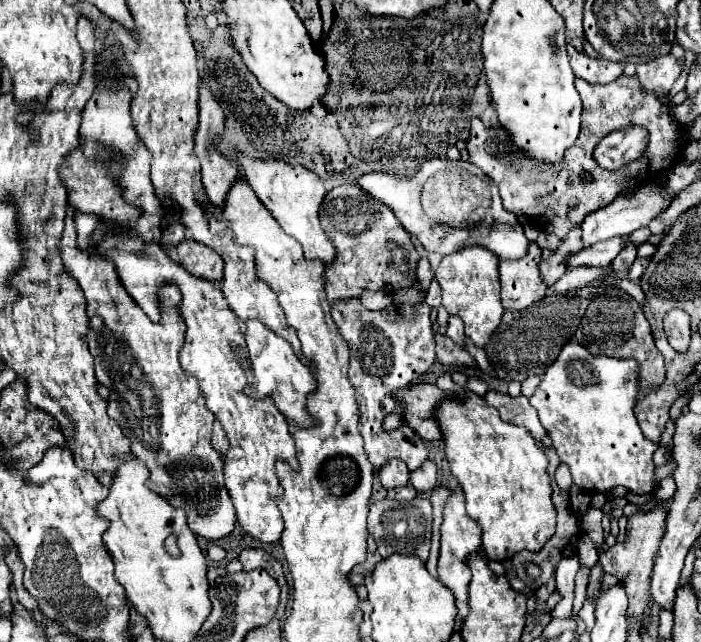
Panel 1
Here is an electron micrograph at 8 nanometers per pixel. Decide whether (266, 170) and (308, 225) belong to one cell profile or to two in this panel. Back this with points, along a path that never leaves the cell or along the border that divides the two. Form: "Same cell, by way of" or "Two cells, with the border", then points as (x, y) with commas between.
Same cell, by way of (280, 169), (290, 196)

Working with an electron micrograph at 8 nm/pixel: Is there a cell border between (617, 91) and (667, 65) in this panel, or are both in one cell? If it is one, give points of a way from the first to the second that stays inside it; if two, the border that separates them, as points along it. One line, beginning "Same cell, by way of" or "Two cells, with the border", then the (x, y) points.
Two cells, with the border (635, 76), (637, 76), (637, 79), (640, 83), (640, 88), (642, 89), (642, 92), (644, 92), (644, 94), (660, 99)

